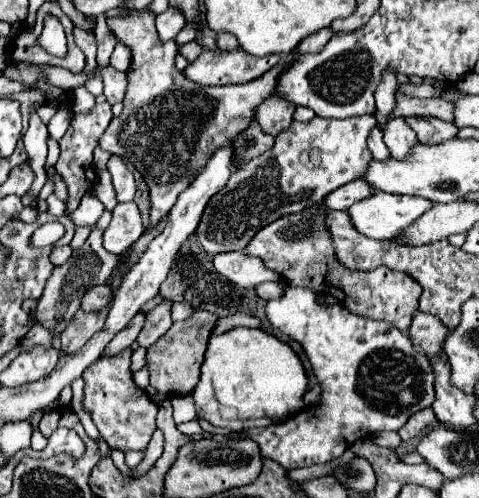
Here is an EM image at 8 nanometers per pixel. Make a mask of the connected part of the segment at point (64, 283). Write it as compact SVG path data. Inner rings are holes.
M93 229L91 235L87 237L87 241L83 243L83 247L73 251L73 255L67 259L67 263L63 263L61 267L55 267L53 277L47 281L47 287L39 299L39 305L35 311L35 321L39 325L43 325L49 333L61 335L65 331L67 323L71 323L73 315L79 311L83 293L95 285L107 283L107 279L111 277L111 271L115 269L117 263L119 263L119 257L109 253L103 247L103 231Z

